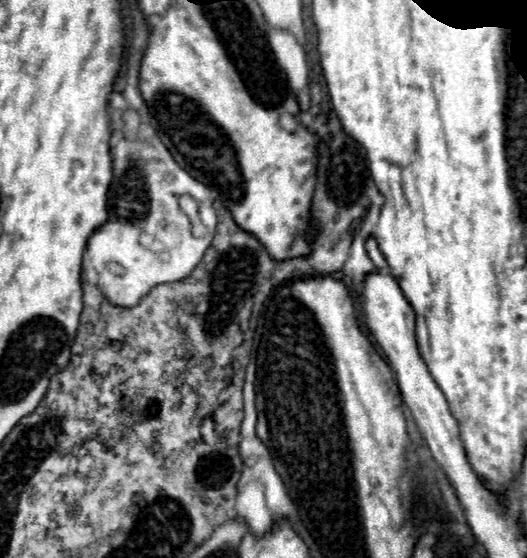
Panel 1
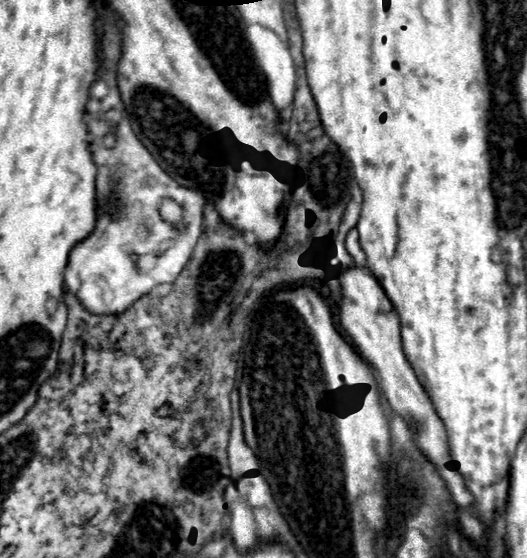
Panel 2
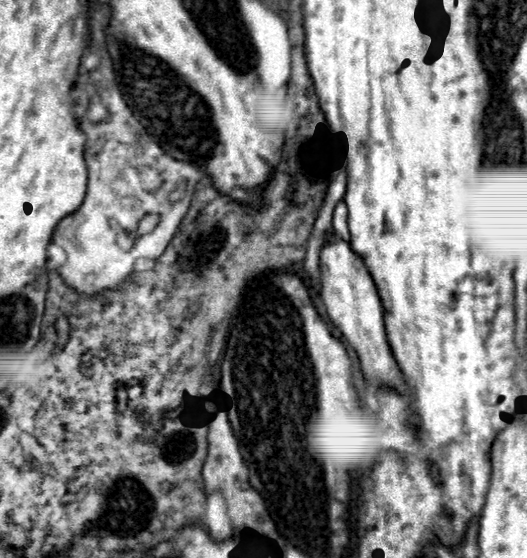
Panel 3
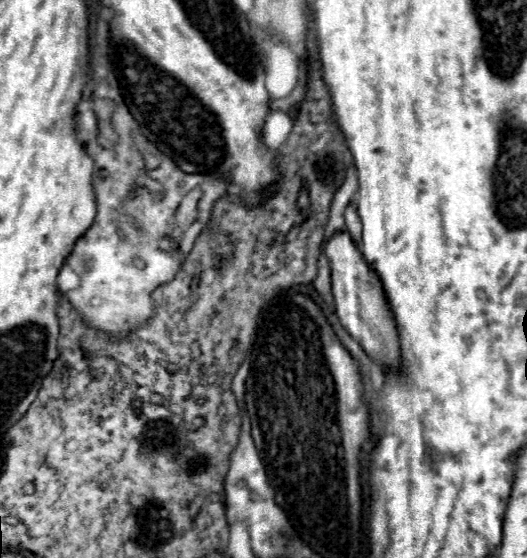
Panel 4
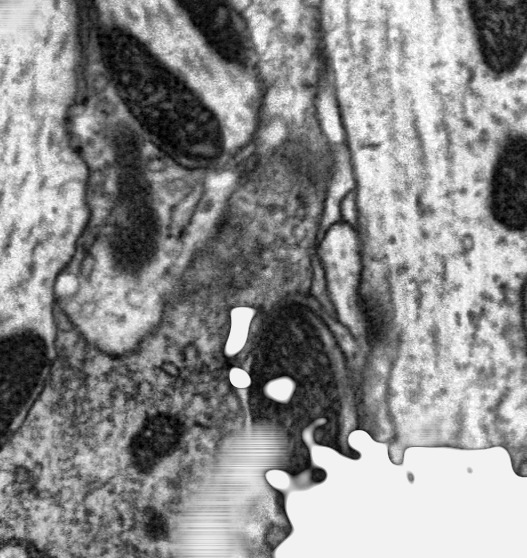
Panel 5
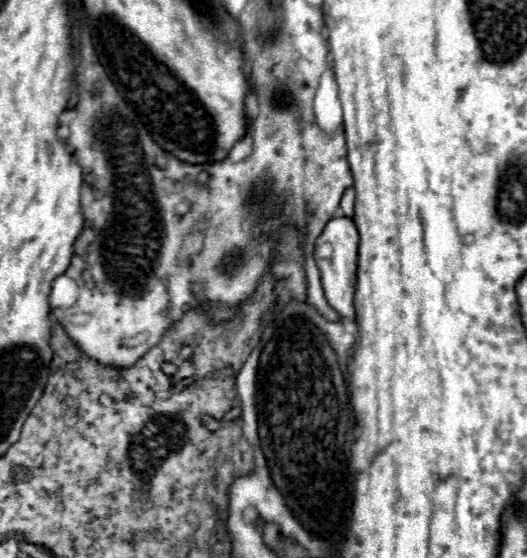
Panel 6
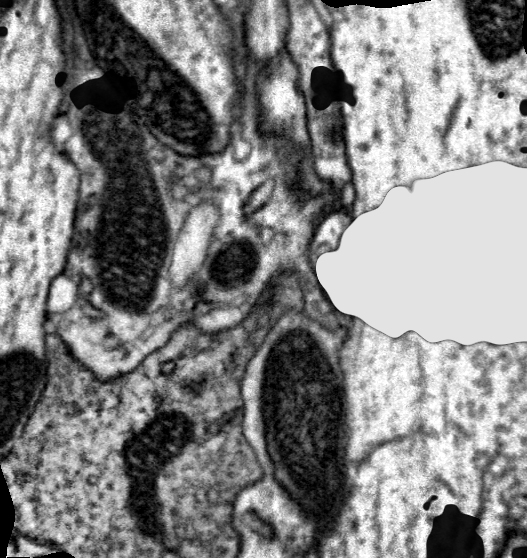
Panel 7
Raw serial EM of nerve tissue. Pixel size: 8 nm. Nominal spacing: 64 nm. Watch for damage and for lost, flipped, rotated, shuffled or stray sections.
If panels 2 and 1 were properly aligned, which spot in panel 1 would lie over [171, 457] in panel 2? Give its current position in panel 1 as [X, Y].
[184, 454]

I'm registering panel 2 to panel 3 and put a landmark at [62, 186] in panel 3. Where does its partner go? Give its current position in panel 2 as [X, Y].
[72, 218]

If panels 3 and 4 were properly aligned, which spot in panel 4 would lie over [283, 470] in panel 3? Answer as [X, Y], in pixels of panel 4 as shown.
[305, 483]

